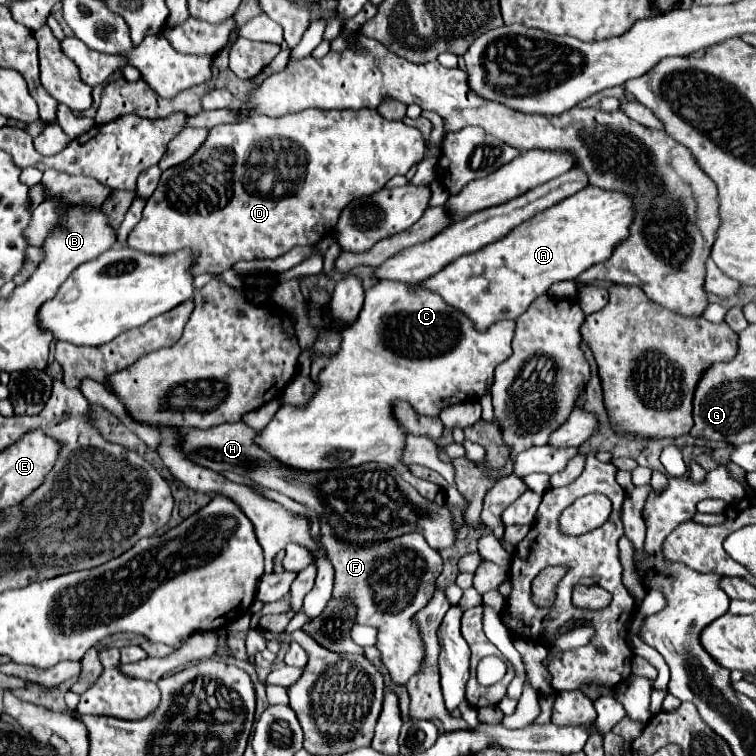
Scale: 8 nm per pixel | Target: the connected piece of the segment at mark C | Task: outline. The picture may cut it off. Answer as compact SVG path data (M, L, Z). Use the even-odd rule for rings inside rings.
M381 279L365 291L365 303L357 319L341 327L341 347L333 355L315 355L311 377L319 383L315 399L305 409L283 405L271 423L261 431L259 445L271 451L275 459L295 469L319 471L357 467L369 461L397 467L403 463L403 447L407 433L393 415L393 405L405 401L417 415L439 417L445 401L479 401L493 385L493 371L511 355L515 323L497 321L487 331L475 329L469 317L447 305L437 293L419 283L399 283Z

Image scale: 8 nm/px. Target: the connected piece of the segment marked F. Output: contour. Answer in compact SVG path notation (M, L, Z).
M321 523L321 541L329 553L329 559L335 567L335 591L333 597L351 597L355 599L355 605L359 607L357 611L357 623L361 625L373 625L379 627L379 639L377 639L377 649L381 651L381 659L385 663L385 667L389 669L391 677L395 683L405 685L407 679L411 675L415 675L421 667L423 661L423 641L419 639L419 631L413 623L415 613L427 605L427 601L433 597L435 593L435 579L439 577L441 569L443 569L443 561L441 555L427 547L427 541L421 535L415 533L407 533L399 539L391 539L391 541L383 541L383 543L375 543L375 545L349 545L349 543L339 543L339 539L335 539L331 533L331 529Z

